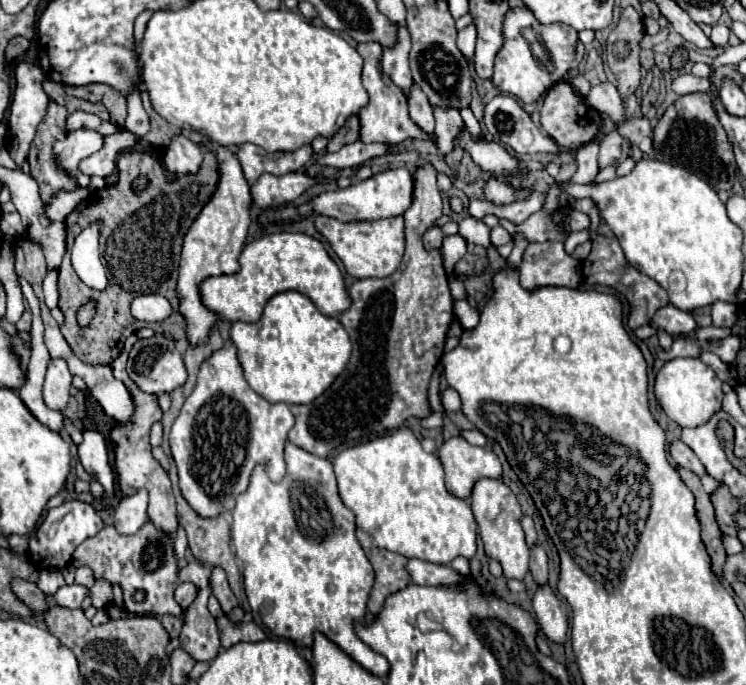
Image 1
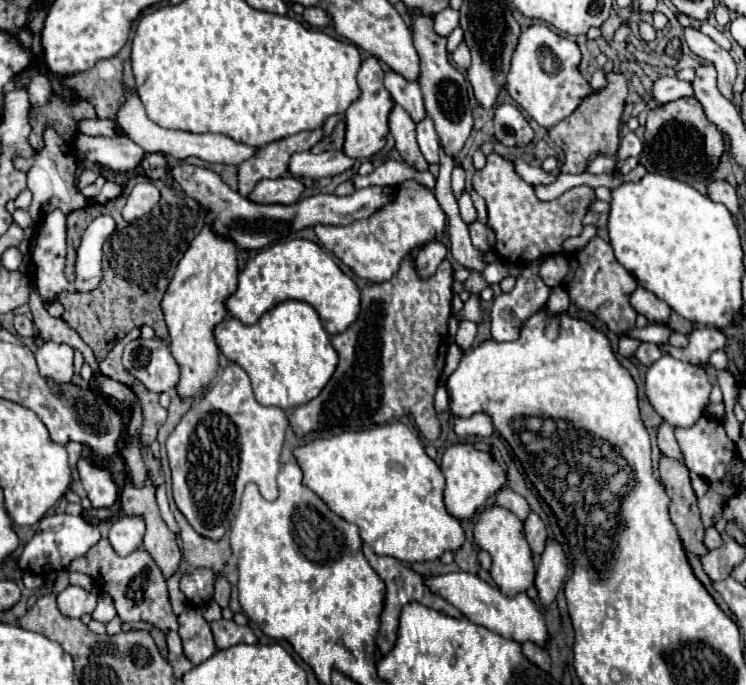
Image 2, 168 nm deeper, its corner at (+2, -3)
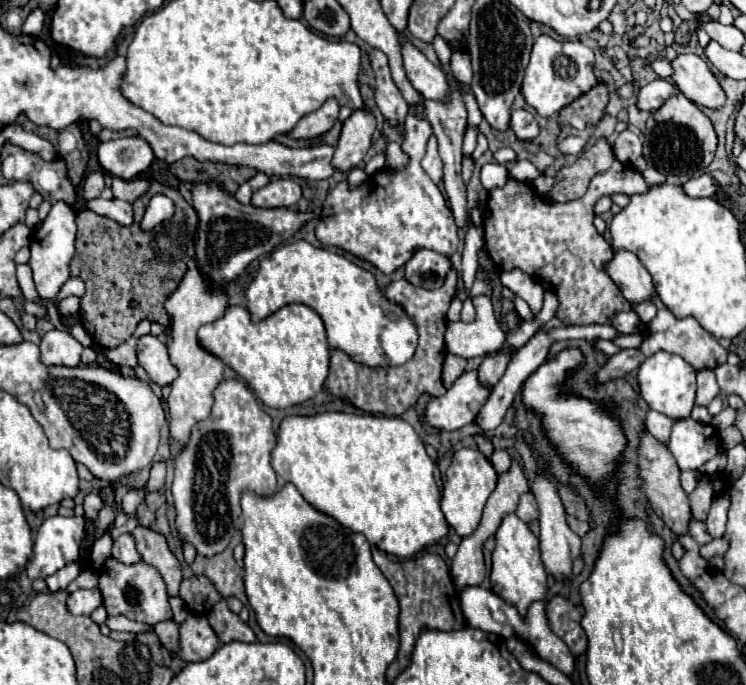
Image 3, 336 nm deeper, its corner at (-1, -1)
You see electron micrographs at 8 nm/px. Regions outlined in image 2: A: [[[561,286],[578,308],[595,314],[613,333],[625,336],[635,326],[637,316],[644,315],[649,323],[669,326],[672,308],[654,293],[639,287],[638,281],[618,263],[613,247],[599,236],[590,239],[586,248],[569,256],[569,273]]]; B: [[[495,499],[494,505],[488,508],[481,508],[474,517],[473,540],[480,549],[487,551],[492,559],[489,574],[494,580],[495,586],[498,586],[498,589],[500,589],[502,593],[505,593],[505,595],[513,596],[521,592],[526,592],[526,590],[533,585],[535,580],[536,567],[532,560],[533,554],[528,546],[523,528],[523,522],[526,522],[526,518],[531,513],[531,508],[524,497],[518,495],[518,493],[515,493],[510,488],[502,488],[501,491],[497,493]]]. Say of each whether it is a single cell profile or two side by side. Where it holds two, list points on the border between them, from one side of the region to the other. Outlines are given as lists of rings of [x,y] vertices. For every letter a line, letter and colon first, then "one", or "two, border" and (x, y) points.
A: two, border (638, 288), (629, 297), (631, 306), (638, 313)
B: two, border (495, 504), (508, 508), (522, 522)

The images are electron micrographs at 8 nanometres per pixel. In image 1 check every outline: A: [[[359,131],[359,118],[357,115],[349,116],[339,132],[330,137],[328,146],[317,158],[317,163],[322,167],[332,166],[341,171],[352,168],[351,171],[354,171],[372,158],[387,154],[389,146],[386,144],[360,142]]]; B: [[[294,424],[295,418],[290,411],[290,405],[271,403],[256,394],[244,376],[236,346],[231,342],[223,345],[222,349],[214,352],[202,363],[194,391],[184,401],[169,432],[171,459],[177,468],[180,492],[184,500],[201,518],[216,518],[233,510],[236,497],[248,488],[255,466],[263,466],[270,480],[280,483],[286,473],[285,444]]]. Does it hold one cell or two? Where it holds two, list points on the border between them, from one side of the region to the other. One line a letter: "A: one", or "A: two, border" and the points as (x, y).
A: two, border (359, 139), (342, 145), (336, 151), (325, 152)
B: one

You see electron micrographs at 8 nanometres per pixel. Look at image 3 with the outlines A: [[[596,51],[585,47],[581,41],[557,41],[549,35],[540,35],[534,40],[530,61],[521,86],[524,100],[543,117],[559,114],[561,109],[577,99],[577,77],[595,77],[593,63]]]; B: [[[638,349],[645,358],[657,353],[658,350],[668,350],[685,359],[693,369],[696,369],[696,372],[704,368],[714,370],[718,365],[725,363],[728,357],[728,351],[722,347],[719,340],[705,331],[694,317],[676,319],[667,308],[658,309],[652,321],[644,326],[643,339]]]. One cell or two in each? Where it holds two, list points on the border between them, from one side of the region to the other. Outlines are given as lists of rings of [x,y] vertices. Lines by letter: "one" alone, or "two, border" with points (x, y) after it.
A: one
B: one

